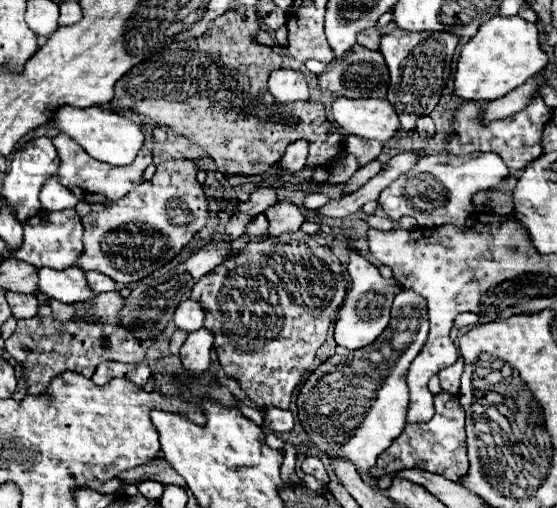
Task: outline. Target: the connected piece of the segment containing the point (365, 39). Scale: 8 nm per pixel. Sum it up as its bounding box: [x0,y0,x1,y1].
[358,23,396,51]

